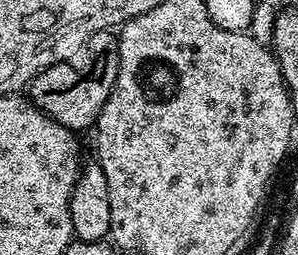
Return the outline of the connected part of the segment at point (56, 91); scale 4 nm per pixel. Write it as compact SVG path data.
M112 32L93 33L67 61L60 61L38 73L27 86L28 100L55 123L74 131L92 130L103 111L103 103L115 87L119 71L117 37Z

